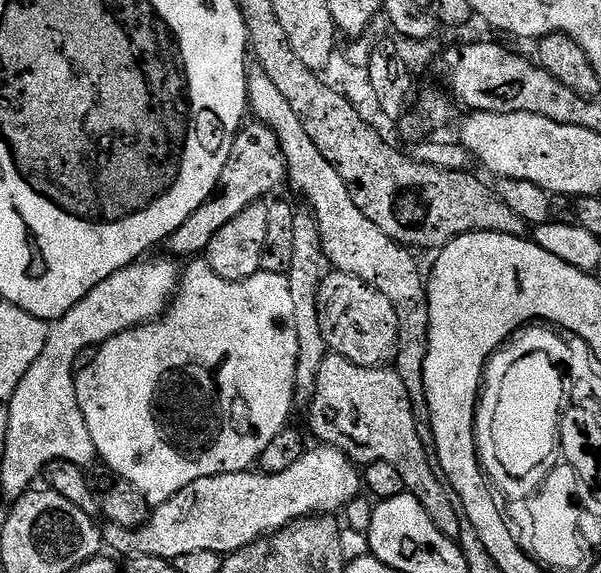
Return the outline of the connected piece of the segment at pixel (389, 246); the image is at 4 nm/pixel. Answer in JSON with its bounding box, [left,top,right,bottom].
[247,66,435,453]

